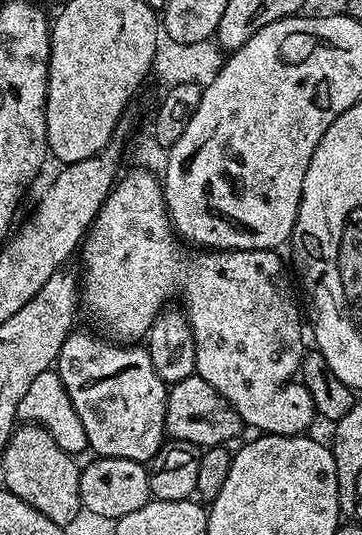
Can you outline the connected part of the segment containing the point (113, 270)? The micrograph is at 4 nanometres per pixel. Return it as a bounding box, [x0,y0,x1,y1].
[80,168,316,435]

